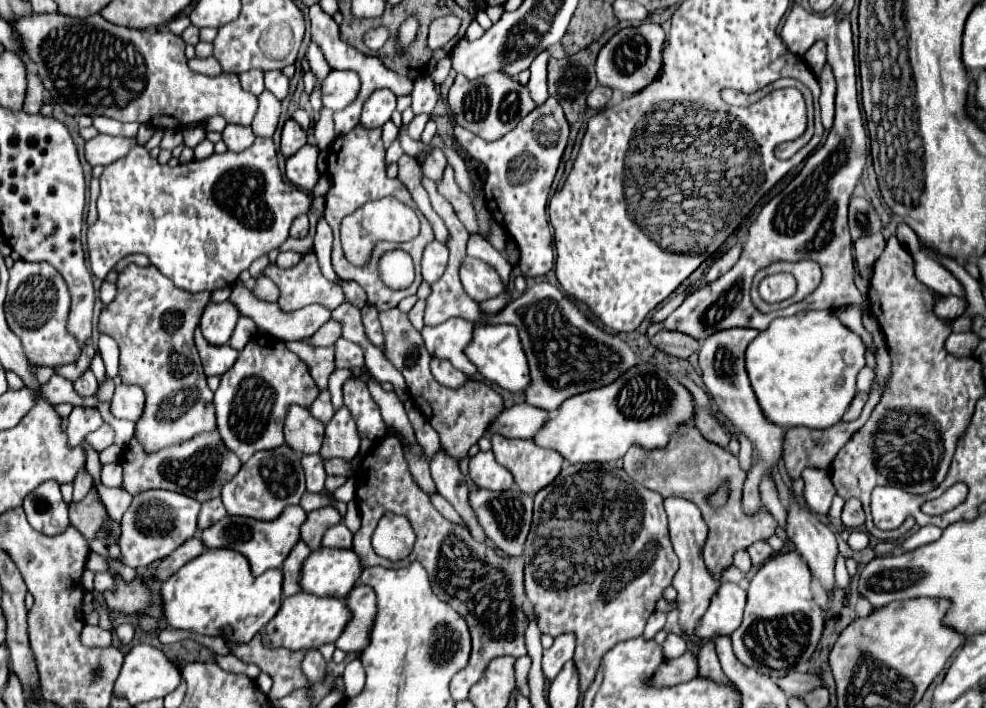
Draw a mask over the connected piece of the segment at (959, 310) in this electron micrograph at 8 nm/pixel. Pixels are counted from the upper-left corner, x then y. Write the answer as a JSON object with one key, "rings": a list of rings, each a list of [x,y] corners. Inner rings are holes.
{"rings":[[[943,296],[939,304],[935,304],[937,316],[947,316],[947,318],[959,318],[966,310],[966,300],[957,296]]]}

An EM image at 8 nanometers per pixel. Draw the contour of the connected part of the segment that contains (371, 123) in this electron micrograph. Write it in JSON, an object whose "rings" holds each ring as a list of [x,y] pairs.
{"rings":[[[387,90],[373,92],[367,98],[367,104],[363,104],[363,112],[359,118],[359,124],[363,128],[379,128],[383,126],[395,110],[395,94]]]}

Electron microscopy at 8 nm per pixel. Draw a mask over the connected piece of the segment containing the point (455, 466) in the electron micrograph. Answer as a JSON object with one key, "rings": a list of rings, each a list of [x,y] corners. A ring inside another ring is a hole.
{"rings":[[[443,448],[431,460],[431,476],[437,484],[439,494],[463,516],[463,520],[469,526],[471,536],[479,542],[487,542],[485,532],[483,532],[483,528],[479,528],[479,524],[475,520],[475,514],[473,514],[473,510],[467,502],[469,490],[467,490],[467,484],[465,484],[465,476],[459,468],[459,462],[453,456],[449,456]]]}

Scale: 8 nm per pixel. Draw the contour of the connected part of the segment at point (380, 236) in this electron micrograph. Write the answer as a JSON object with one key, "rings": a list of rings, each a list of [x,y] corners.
{"rings":[[[381,198],[363,204],[341,222],[341,244],[349,262],[369,262],[375,244],[379,242],[407,242],[419,234],[419,220],[413,208],[395,198]]]}

